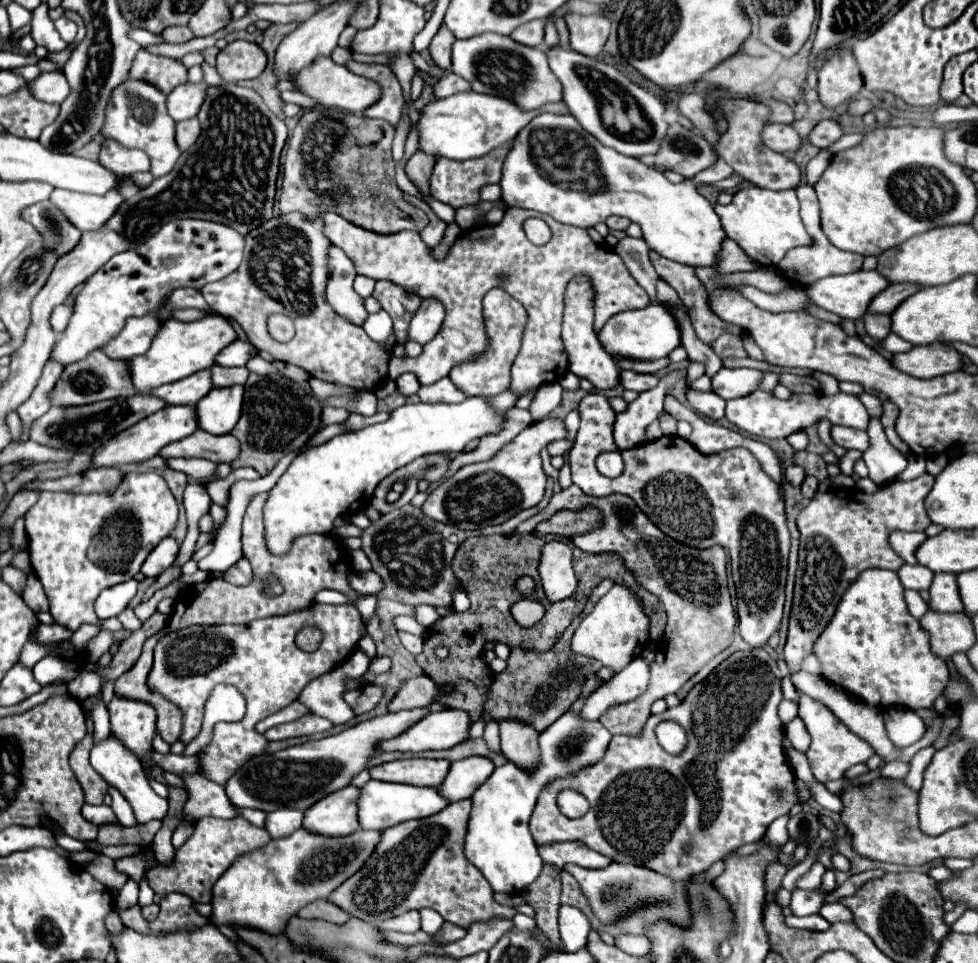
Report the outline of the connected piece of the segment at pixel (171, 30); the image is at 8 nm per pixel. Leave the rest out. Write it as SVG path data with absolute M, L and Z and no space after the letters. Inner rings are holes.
M169 26L163 30L163 36L167 42L185 42L193 38L193 32L187 26Z

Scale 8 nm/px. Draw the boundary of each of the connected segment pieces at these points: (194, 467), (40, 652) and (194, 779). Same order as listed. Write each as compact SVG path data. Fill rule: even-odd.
M171 458L169 466L175 470L185 472L187 476L195 478L195 480L207 480L215 476L217 464L209 462L209 460L197 460L197 458Z
M27 644L21 652L21 658L19 658L19 664L25 666L25 668L33 668L35 662L39 662L41 658L45 658L45 646L39 646L39 644Z
M185 776L183 782L189 788L189 800L183 810L185 820L199 820L203 816L217 816L217 818L231 819L238 816L229 798L225 796L223 786L203 780L203 776Z

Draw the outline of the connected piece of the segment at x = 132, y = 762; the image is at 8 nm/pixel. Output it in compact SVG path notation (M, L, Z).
M109 736L105 742L93 746L91 766L107 780L107 784L115 786L125 796L125 800L131 804L139 824L145 824L155 818L161 820L167 814L167 800L155 794L155 790L149 786L143 766L139 766L139 760L135 760L135 756L131 756L131 752L127 752L127 748L123 748L123 744L119 744L119 740L115 740L115 736Z

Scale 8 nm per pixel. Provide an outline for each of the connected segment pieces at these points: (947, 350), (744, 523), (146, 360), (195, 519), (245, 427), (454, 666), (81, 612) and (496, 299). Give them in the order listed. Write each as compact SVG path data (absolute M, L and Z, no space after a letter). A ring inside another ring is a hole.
M929 344L913 346L909 352L893 354L891 366L915 376L915 378L935 378L949 372L957 372L961 364L961 354L949 344Z
M587 394L579 404L579 412L581 426L575 446L569 452L573 484L577 484L585 494L599 498L613 492L631 496L641 512L645 512L663 534L681 544L703 550L713 546L725 548L731 556L733 582L741 588L737 608L741 618L741 636L749 644L763 646L781 624L789 530L785 504L779 498L777 484L763 472L759 460L747 448L731 448L707 456L681 436L661 436L655 442L625 450L625 472L617 478L607 478L597 470L595 458L601 452L617 450L613 442L615 410L609 406L607 396ZM733 492L741 492L741 498L733 498Z
M209 314L207 318L195 322L181 322L175 318L165 320L151 342L151 348L145 354L127 360L133 386L139 394L149 394L153 388L159 388L169 382L177 382L203 368L211 368L215 354L227 344L231 344L235 338L237 334L233 326L221 314Z
M189 484L185 488L185 496L183 496L183 504L185 504L185 510L187 510L187 524L189 524L189 532L181 544L181 550L179 550L179 556L177 556L177 564L183 566L191 556L193 556L193 548L195 548L195 542L199 538L199 520L209 512L209 506L211 506L211 498L205 490L205 486L201 484Z
M249 374L245 384L245 400L243 400L243 414L239 424L231 430L233 436L239 436L243 444L243 452L239 460L233 462L233 468L251 466L261 476L269 474L273 466L295 448L303 446L321 426L321 404L313 396L309 396L299 384L289 386L287 378L259 376Z
M493 534L493 536L483 536L483 538L469 538L459 546L459 552L453 558L453 572L457 574L457 578L461 580L465 592L469 594L471 606L465 612L457 612L451 608L451 614L447 618L437 620L431 628L429 634L423 642L423 652L415 656L417 664L423 668L423 672L437 684L441 686L441 694L437 696L437 704L445 704L449 708L459 708L469 712L469 722L477 722L483 710L483 704L487 700L487 690L493 682L493 672L491 668L485 664L483 660L483 646L489 640L501 642L501 644L515 644L515 646L523 646L523 648L533 648L537 652L545 652L551 650L555 646L555 642L561 638L561 634L567 630L567 626L573 622L573 618L577 618L587 600L591 590L603 580L603 578L619 578L621 584L629 586L635 596L643 602L647 598L647 612L651 612L649 606L657 606L659 600L657 596L653 596L651 592L643 592L643 588L637 584L635 576L631 574L631 570L627 566L623 566L625 562L617 556L605 556L605 554L589 554L583 550L575 550L575 546L571 542L567 542L573 548L573 560L577 560L577 580L579 580L579 590L573 598L549 604L549 600L545 598L543 588L537 588L533 596L529 596L531 600L543 602L547 612L541 618L541 622L537 622L531 628L521 628L513 616L511 616L511 606L515 602L519 602L519 594L515 592L513 584L519 576L529 574L539 582L539 574L537 574L537 564L539 564L539 554L545 542L549 540L559 540L557 534L553 536L537 536L537 534ZM463 558L473 558L475 560L475 570L469 574L461 572L461 560ZM445 646L449 650L447 658L439 658L435 654L437 648ZM453 686L451 692L445 692L443 688Z
M127 474L127 480L111 494L73 494L73 492L41 492L35 506L27 510L25 530L29 536L31 564L49 598L49 612L61 626L77 630L81 624L97 624L93 602L107 586L135 578L149 552L175 530L179 506L167 482L159 474Z
M493 288L483 298L483 320L485 320L485 332L489 338L487 348L475 356L473 360L465 360L457 364L451 370L451 380L457 388L461 388L467 396L495 396L509 386L509 368L513 364L513 358L519 352L521 334L527 322L527 312L519 300L515 300L511 294L507 294L501 288Z

